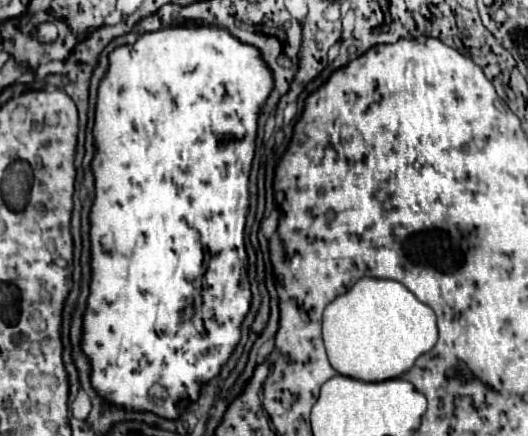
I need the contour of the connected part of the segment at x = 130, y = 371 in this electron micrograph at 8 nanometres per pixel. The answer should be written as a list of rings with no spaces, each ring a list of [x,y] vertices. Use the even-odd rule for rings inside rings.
[[[184,21],[180,25],[162,27],[154,33],[142,33],[142,37],[138,37],[136,43],[120,45],[108,55],[108,71],[102,77],[98,87],[96,119],[92,129],[94,147],[96,147],[96,153],[90,165],[94,173],[94,187],[96,187],[94,203],[90,209],[92,277],[90,277],[88,305],[82,317],[82,351],[90,359],[92,387],[104,403],[110,403],[112,407],[120,407],[126,411],[148,411],[164,419],[178,419],[186,407],[180,407],[180,403],[172,407],[154,405],[154,403],[148,403],[150,397],[190,397],[190,401],[196,401],[202,393],[202,387],[214,377],[218,377],[222,365],[230,359],[234,347],[240,343],[240,325],[248,315],[250,303],[252,303],[250,281],[248,281],[248,255],[244,247],[244,225],[246,225],[246,213],[250,205],[248,183],[250,183],[250,169],[252,169],[252,159],[256,149],[258,115],[266,99],[270,97],[272,89],[274,89],[274,77],[262,51],[254,45],[242,43],[224,27]],[[188,303],[192,303],[194,307],[192,319],[182,317],[182,311],[186,309]]]

